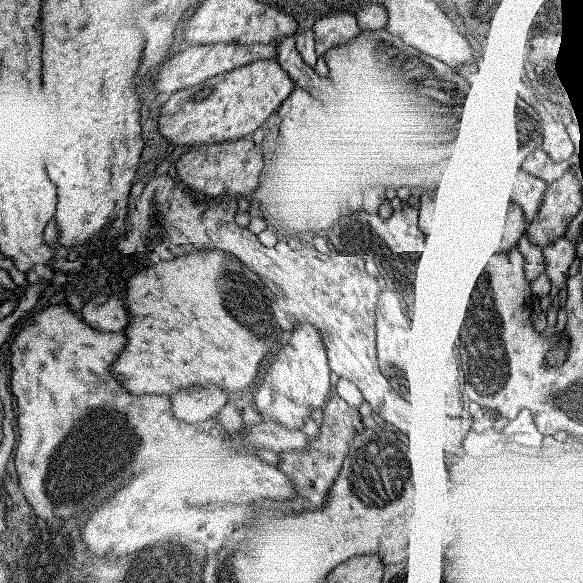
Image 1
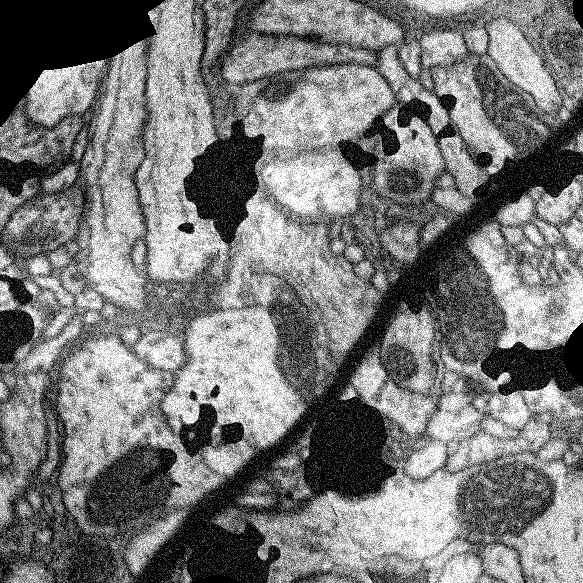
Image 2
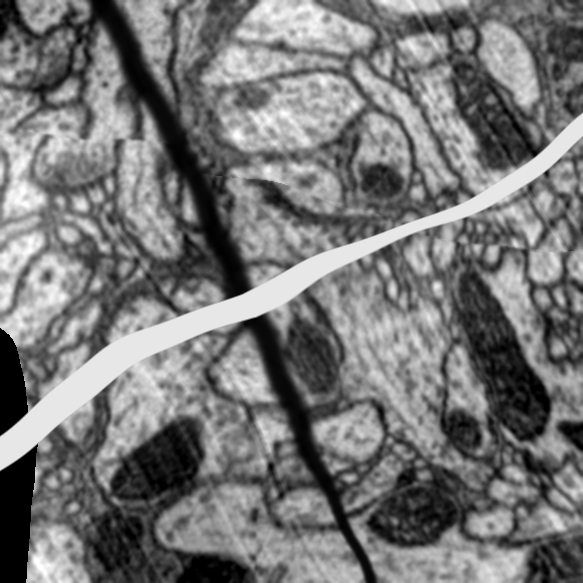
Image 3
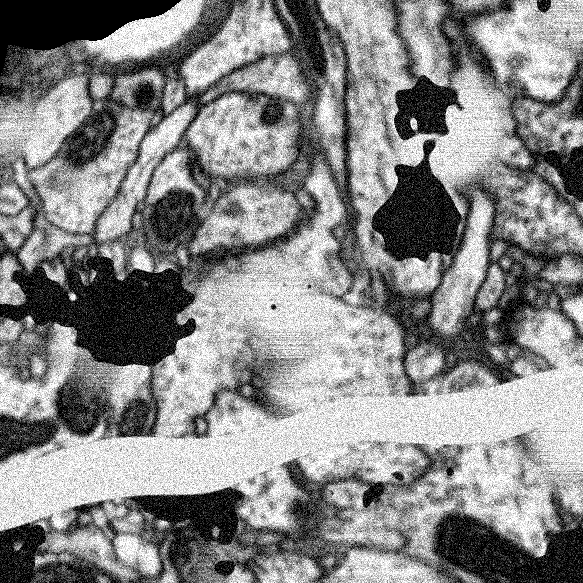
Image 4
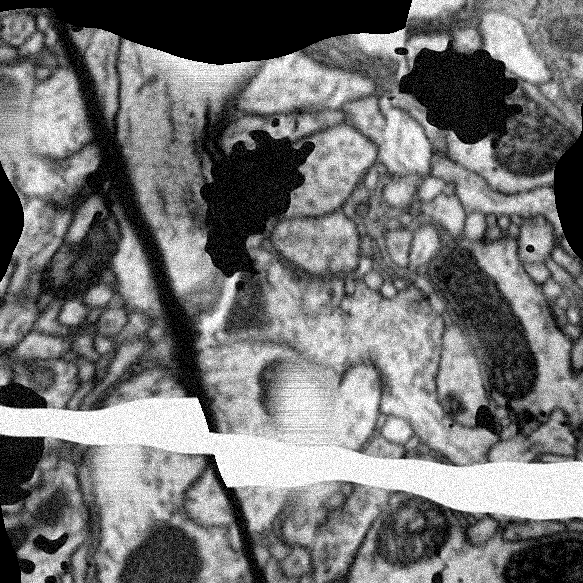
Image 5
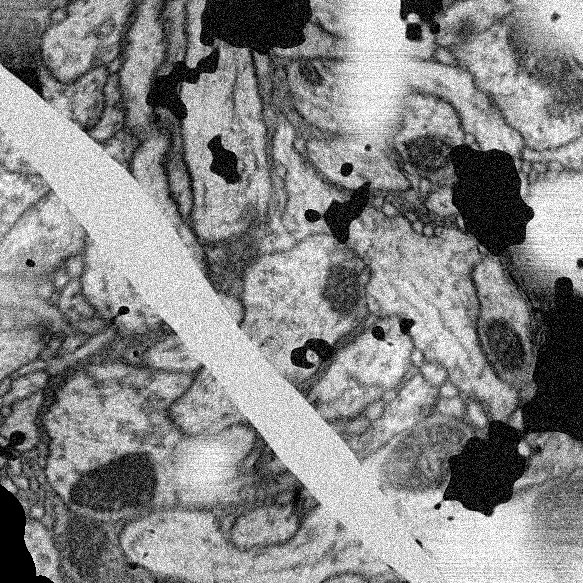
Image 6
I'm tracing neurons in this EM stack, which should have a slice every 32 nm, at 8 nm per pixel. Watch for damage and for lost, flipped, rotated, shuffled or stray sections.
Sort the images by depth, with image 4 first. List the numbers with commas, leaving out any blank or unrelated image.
4, 6, 3, 2, 1, 5

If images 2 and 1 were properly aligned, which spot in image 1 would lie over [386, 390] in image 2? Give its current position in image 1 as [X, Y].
[390, 399]

